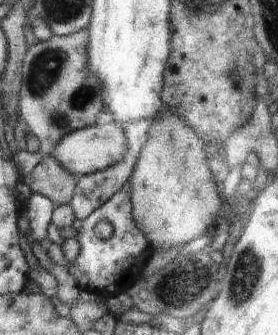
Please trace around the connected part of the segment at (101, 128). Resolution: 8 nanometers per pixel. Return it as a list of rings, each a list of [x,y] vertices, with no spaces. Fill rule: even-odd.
[[[107,123],[107,125],[95,124],[85,127],[85,129],[72,131],[59,141],[59,145],[51,154],[67,171],[80,178],[83,175],[95,173],[95,171],[101,171],[119,163],[123,159],[125,151],[127,151],[127,145],[125,145],[123,129],[117,123]]]

